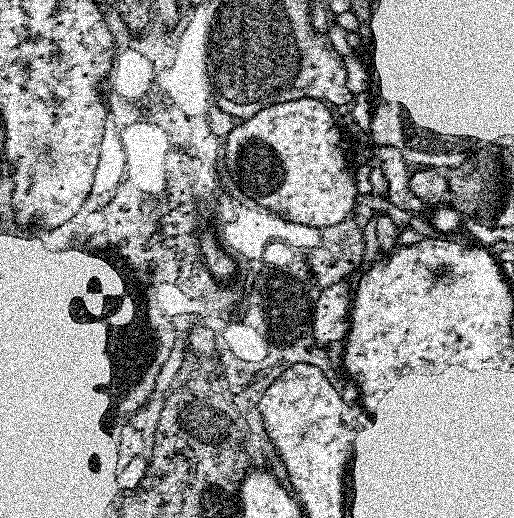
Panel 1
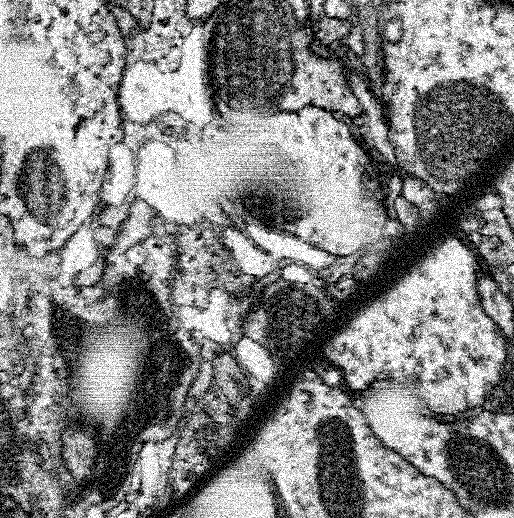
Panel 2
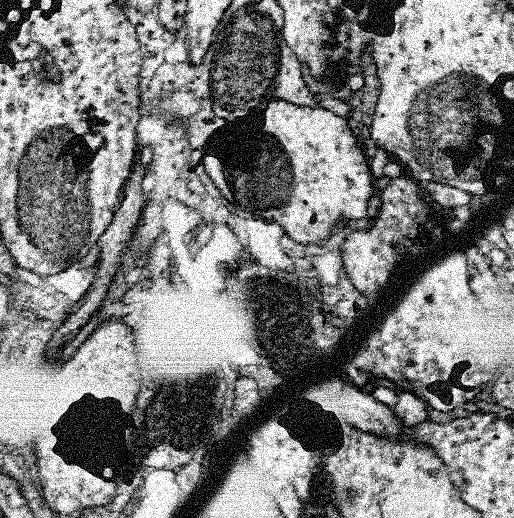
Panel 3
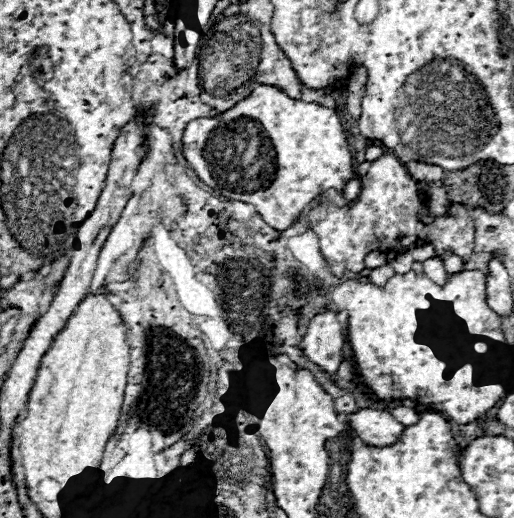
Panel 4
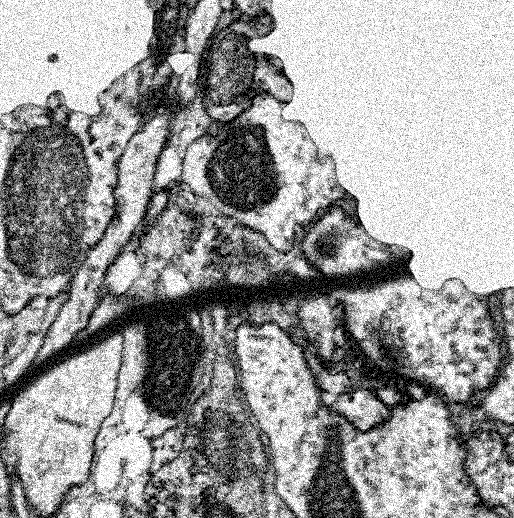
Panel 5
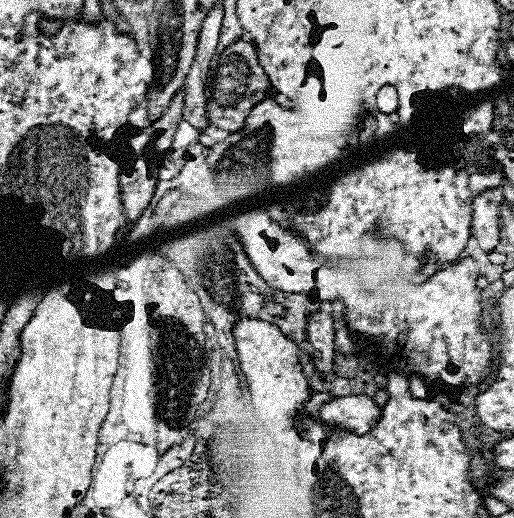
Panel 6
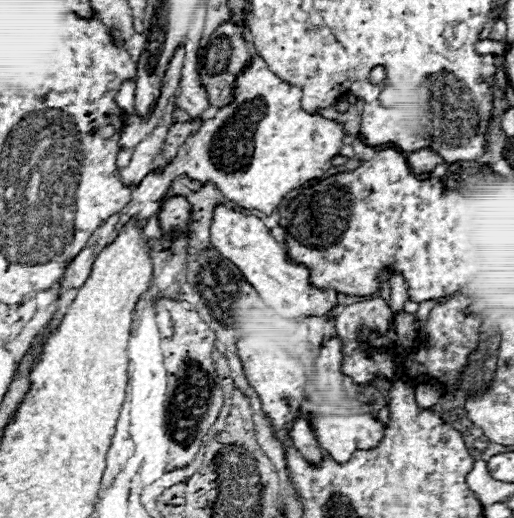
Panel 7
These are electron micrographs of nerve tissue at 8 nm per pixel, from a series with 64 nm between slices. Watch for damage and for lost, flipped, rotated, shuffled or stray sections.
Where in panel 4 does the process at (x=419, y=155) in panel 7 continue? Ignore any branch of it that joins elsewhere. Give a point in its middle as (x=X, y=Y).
(x=429, y=173)

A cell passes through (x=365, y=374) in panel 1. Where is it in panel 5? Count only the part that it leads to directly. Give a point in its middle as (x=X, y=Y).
(x=435, y=323)

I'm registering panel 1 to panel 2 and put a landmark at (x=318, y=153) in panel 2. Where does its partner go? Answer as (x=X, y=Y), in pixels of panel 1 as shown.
(x=298, y=132)

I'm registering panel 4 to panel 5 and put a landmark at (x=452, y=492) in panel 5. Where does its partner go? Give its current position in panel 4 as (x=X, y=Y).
(x=455, y=501)

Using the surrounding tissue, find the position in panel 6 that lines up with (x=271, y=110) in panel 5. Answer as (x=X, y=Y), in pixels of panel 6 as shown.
(x=276, y=121)

